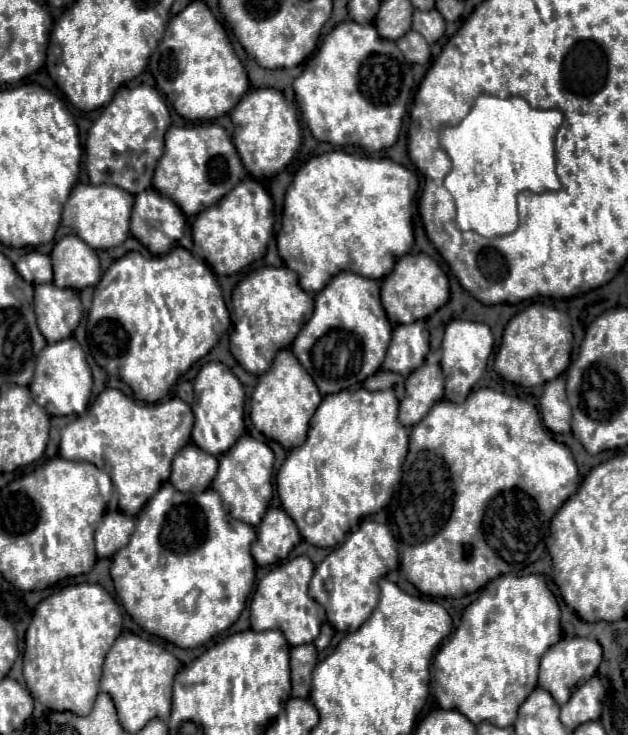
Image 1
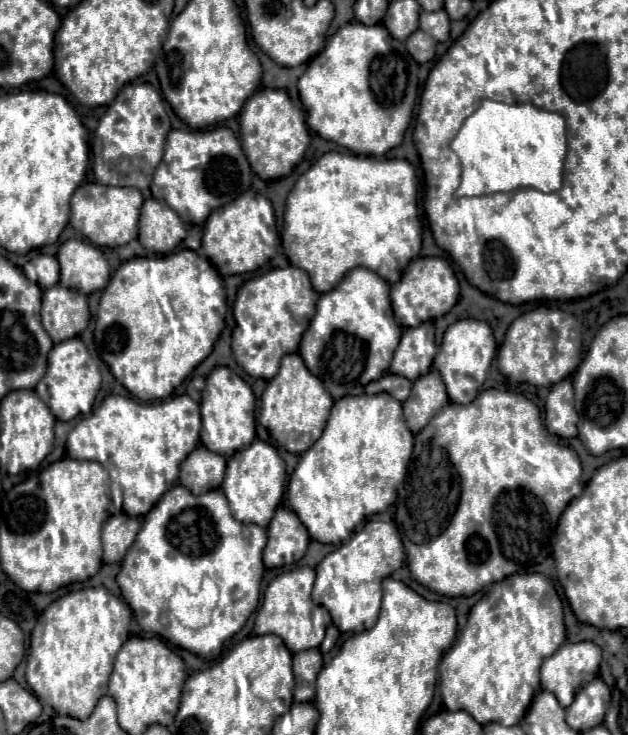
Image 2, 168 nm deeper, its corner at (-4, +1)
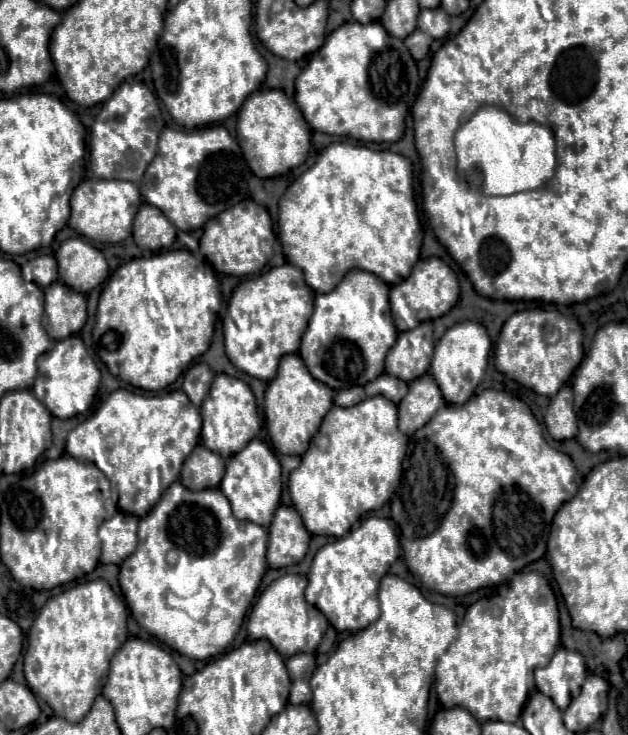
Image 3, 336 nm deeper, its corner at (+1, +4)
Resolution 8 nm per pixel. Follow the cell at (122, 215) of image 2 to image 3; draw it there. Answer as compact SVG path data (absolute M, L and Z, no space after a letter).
M85 179L71 195L69 227L83 233L95 243L119 243L131 235L133 217L141 205L139 187L131 181L105 181Z

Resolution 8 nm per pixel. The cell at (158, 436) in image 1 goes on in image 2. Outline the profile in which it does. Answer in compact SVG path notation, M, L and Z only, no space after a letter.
M112 394L92 414L75 419L66 440L66 452L74 460L100 462L110 472L112 501L122 497L121 512L142 518L176 484L178 466L196 448L198 432L200 406L188 394L150 404Z

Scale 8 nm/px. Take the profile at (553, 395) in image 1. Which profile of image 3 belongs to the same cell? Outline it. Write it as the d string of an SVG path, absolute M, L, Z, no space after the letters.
M569 385L561 387L551 399L551 405L545 413L545 427L557 441L573 439L577 435L577 417L573 413L573 393Z

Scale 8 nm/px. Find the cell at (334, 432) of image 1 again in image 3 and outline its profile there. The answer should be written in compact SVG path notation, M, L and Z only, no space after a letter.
M371 397L353 407L331 407L325 415L319 433L311 439L307 453L301 457L301 465L289 477L289 493L295 509L299 511L305 527L313 535L343 537L355 521L369 511L381 509L393 495L399 477L401 463L407 451L407 435L397 427L397 407L385 397Z

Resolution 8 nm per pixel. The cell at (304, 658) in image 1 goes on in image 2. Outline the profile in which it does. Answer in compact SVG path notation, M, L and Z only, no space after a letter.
M318 648L302 650L293 655L292 668L296 678L294 700L296 702L312 702L314 700L314 678L322 668L322 654Z

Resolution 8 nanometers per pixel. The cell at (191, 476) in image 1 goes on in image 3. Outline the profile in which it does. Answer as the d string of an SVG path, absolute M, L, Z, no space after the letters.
M197 445L185 459L181 469L181 483L191 491L219 487L225 473L225 461L221 455L209 451L205 445Z

